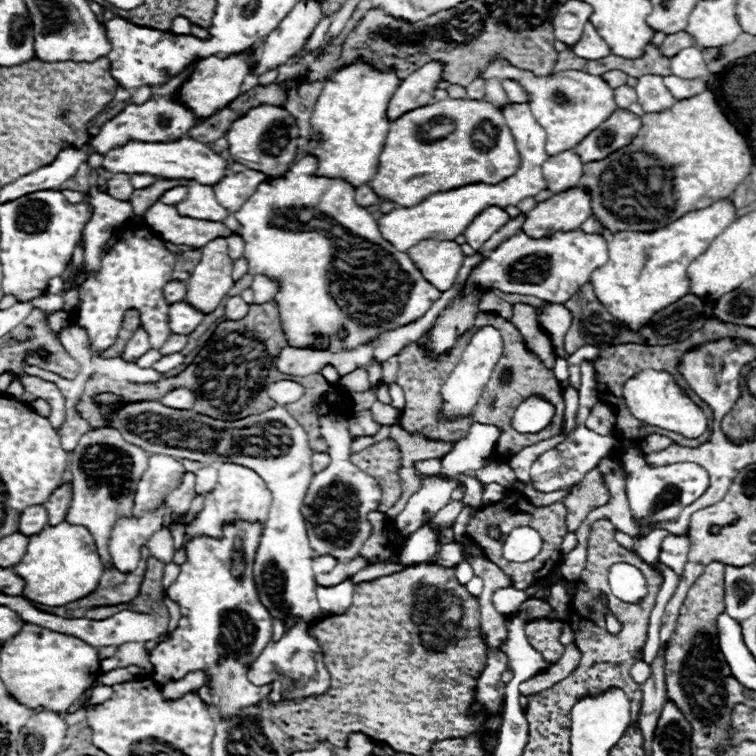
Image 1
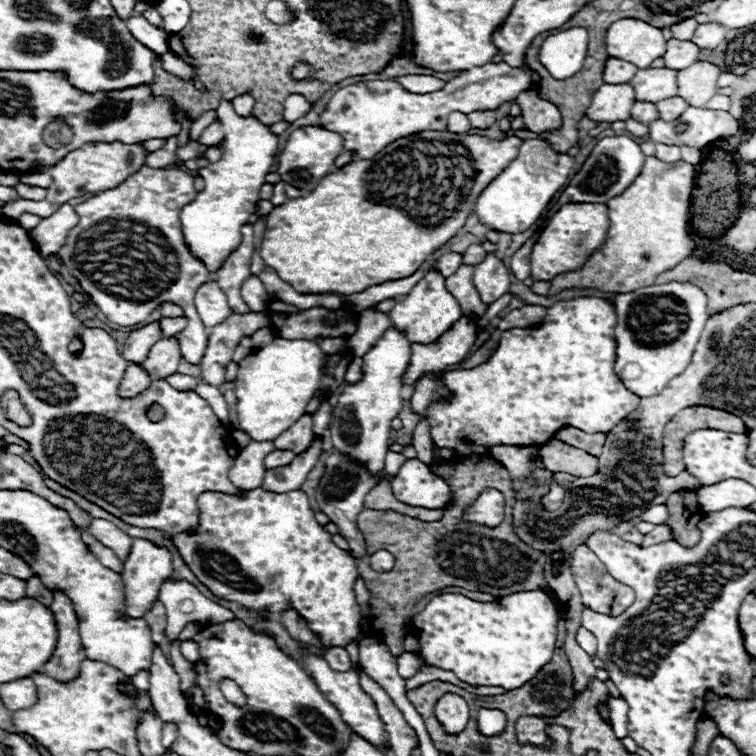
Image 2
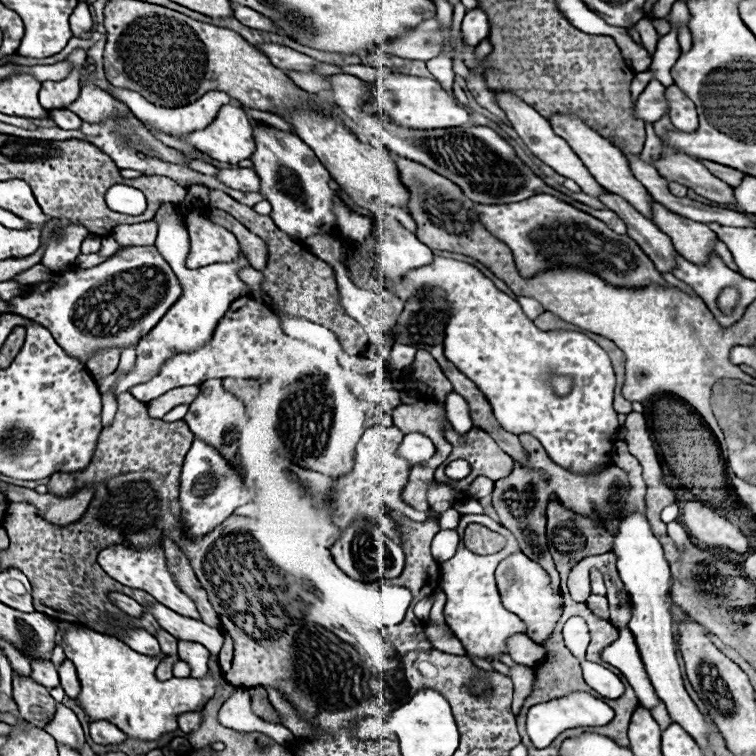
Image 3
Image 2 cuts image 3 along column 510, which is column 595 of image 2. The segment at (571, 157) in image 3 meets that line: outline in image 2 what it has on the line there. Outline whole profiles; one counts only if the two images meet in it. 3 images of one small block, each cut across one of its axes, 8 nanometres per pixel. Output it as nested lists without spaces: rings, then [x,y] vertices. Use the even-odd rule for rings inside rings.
[[[602,84],[600,90],[592,96],[592,104],[586,110],[586,116],[600,124],[600,122],[618,122],[630,118],[630,108],[634,104],[634,92],[630,84]]]

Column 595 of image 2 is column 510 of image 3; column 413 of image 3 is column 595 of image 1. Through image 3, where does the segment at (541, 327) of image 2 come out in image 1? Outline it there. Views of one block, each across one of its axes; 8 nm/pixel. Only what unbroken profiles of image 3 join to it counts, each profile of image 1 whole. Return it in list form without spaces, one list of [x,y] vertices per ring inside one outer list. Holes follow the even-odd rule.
[[[722,198],[702,210],[686,212],[680,220],[652,232],[622,230],[612,234],[606,230],[604,236],[608,242],[610,260],[604,264],[604,268],[592,272],[590,280],[596,298],[614,318],[628,322],[632,328],[646,324],[654,312],[690,292],[690,278],[686,274],[690,262],[704,254],[708,244],[734,220],[736,208],[732,200]]]

